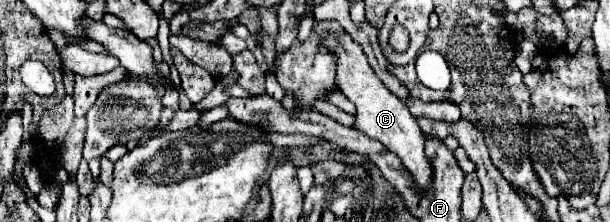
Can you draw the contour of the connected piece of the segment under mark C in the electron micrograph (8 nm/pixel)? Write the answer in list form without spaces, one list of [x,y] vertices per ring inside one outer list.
[[[320,32],[320,48],[332,52],[336,56],[336,86],[338,90],[356,106],[356,122],[354,128],[362,134],[366,134],[372,140],[382,142],[390,152],[398,154],[404,162],[404,166],[414,174],[414,182],[420,190],[426,190],[430,186],[430,162],[424,158],[424,132],[420,130],[416,118],[410,114],[410,110],[394,96],[382,80],[374,74],[370,68],[366,54],[362,52],[362,46],[352,40],[348,32],[332,34],[332,32]]]

